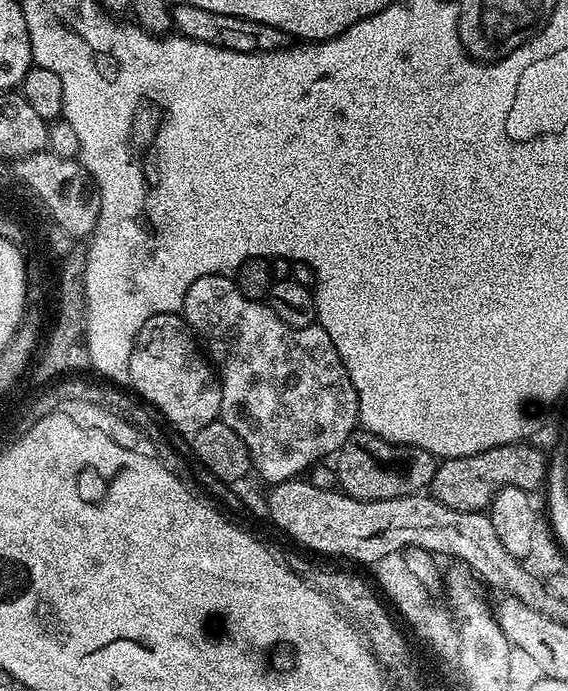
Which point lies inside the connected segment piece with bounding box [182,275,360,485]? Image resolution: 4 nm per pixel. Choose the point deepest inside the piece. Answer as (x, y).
(284, 390)

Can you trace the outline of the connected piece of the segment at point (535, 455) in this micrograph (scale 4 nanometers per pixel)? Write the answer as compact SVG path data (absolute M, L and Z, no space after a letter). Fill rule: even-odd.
M521 442L518 444L507 444L491 448L485 452L479 452L473 456L453 456L444 458L436 465L436 473L430 485L430 494L442 506L450 506L450 510L462 510L463 512L482 512L491 505L492 499L500 493L503 488L521 488L527 492L536 490L546 480L546 456L536 448L531 448L531 443Z

